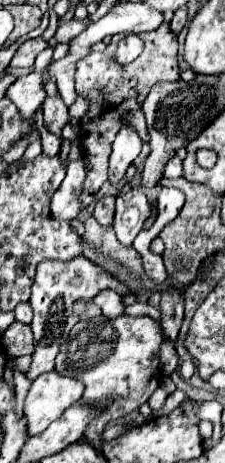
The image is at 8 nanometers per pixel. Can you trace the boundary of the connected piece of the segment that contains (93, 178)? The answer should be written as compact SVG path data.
M160 26L152 32L140 34L142 40L146 40L144 52L132 62L132 64L118 64L112 56L118 46L118 40L122 36L114 35L106 52L92 52L88 58L78 62L76 68L76 92L90 98L90 112L80 120L80 142L84 146L84 154L90 156L92 170L86 176L84 192L82 192L82 206L88 206L94 202L94 194L100 190L100 186L108 180L108 156L114 136L118 134L120 126L130 124L138 130L140 138L148 142L146 122L142 114L142 102L148 96L150 88L162 80L176 82L180 78L178 68L178 42L176 36L170 34L170 26Z

